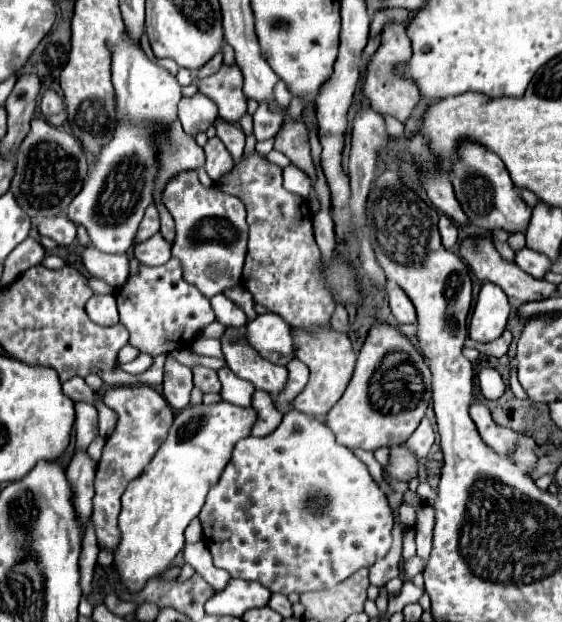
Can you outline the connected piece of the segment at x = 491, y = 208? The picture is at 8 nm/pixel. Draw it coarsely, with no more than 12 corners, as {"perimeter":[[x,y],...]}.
{"perimeter":[[462,144],[452,184],[468,220],[526,232],[532,210],[506,166]]}

